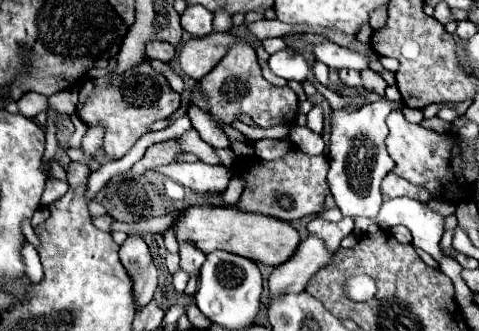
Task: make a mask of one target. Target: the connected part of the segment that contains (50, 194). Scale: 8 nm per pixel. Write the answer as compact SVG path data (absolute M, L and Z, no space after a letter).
M49 177L46 181L45 189L41 197L40 205L49 206L54 201L60 199L68 190L67 181L60 181Z

